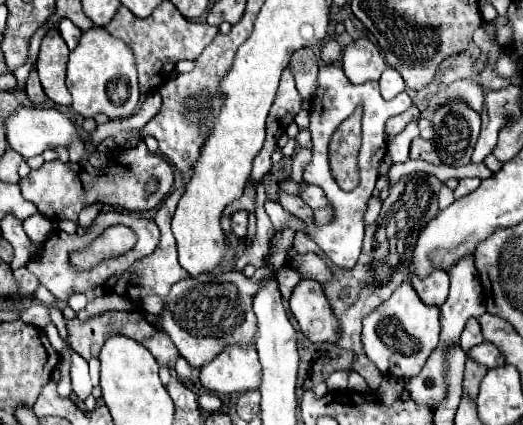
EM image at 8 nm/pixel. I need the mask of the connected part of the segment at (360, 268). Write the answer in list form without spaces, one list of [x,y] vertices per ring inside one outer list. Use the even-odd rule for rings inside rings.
[[[413,174],[401,178],[401,182],[393,186],[389,198],[383,202],[377,222],[365,226],[367,234],[363,240],[359,262],[351,270],[333,266],[329,262],[329,268],[333,270],[333,280],[327,282],[323,290],[335,316],[341,322],[341,338],[337,346],[355,352],[357,356],[363,354],[361,320],[367,314],[371,314],[371,310],[375,310],[379,304],[383,304],[389,298],[389,294],[409,278],[407,266],[411,264],[411,250],[415,248],[415,238],[419,238],[423,226],[439,214],[437,206],[439,188],[441,182],[431,174]]]

